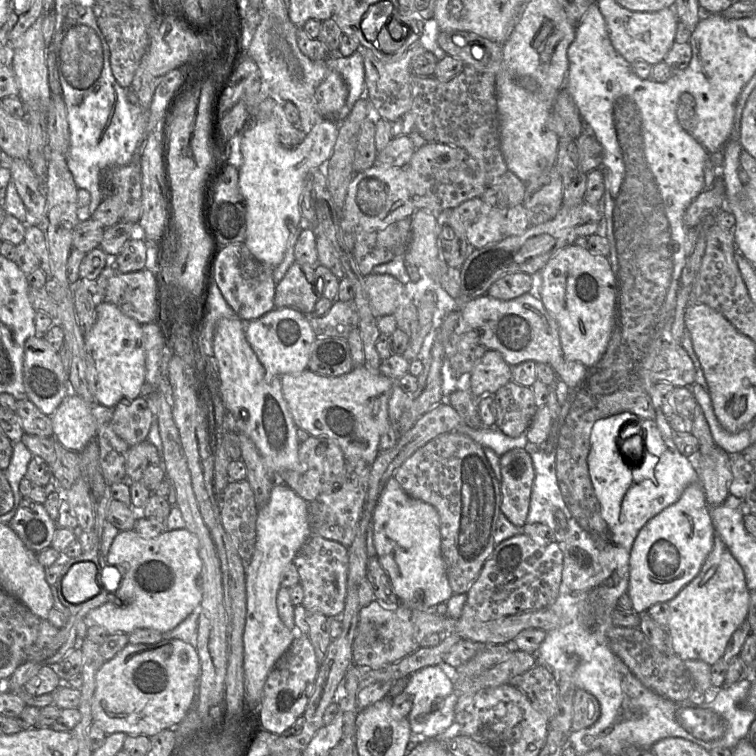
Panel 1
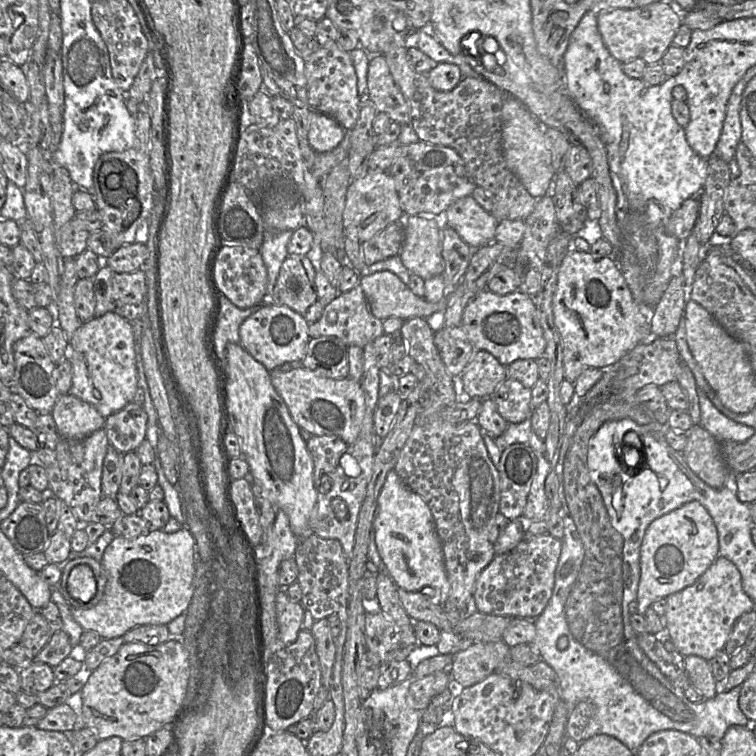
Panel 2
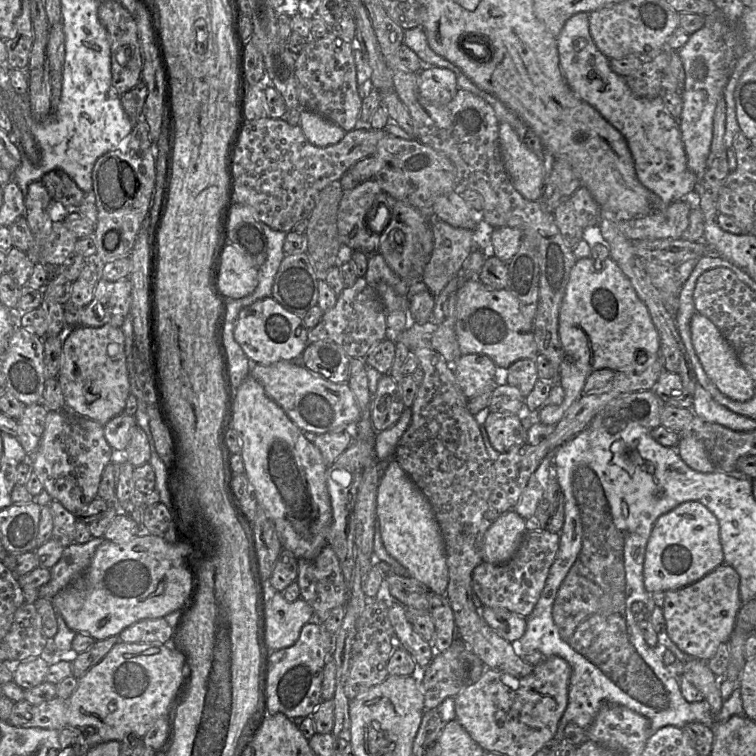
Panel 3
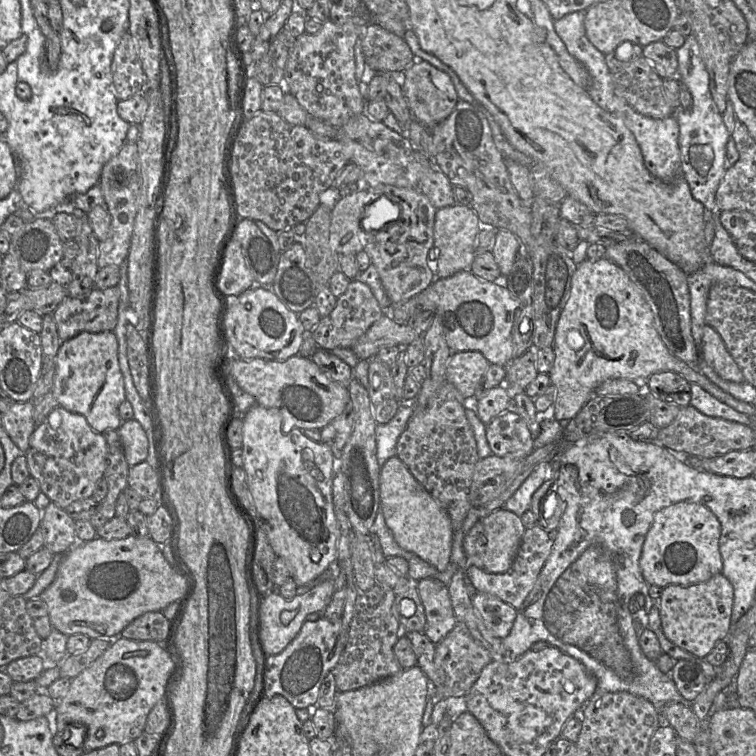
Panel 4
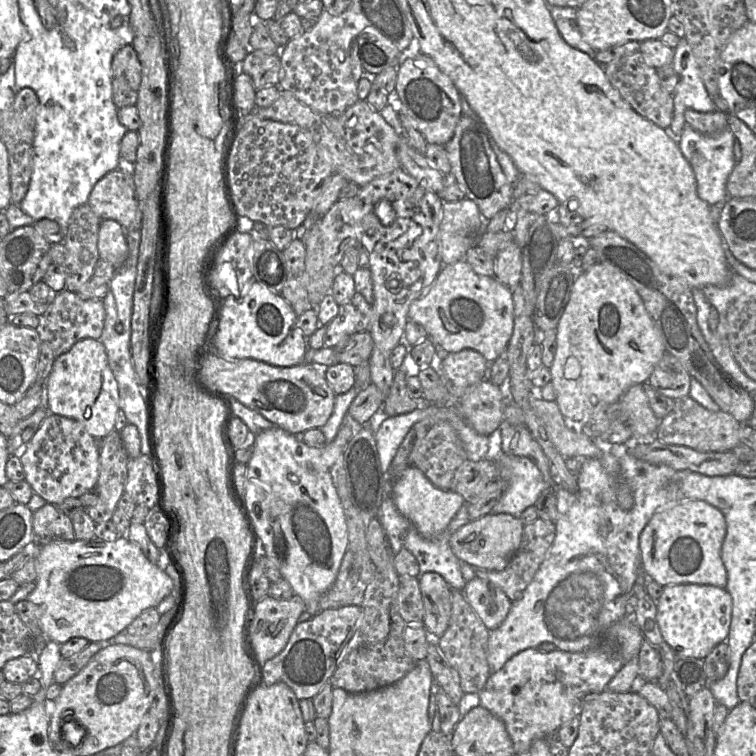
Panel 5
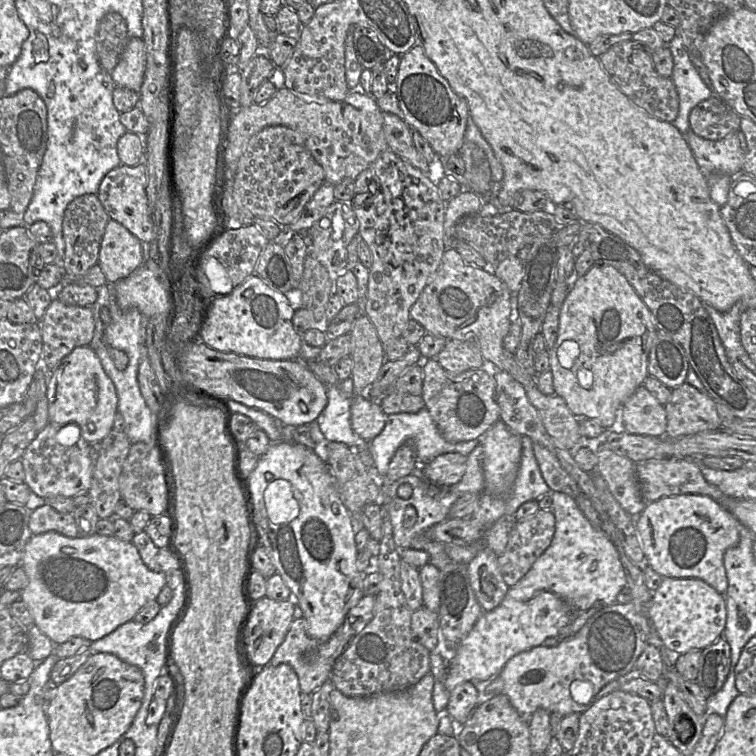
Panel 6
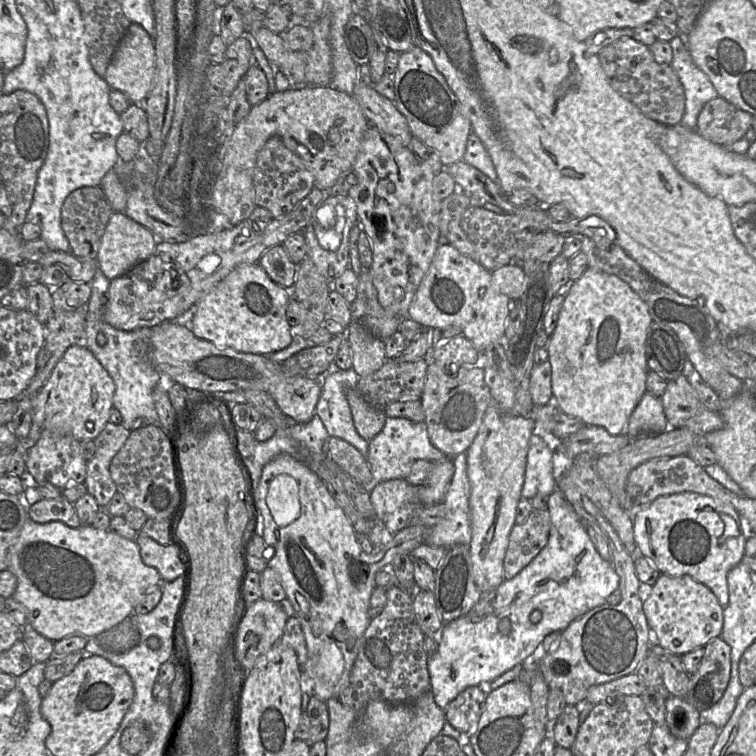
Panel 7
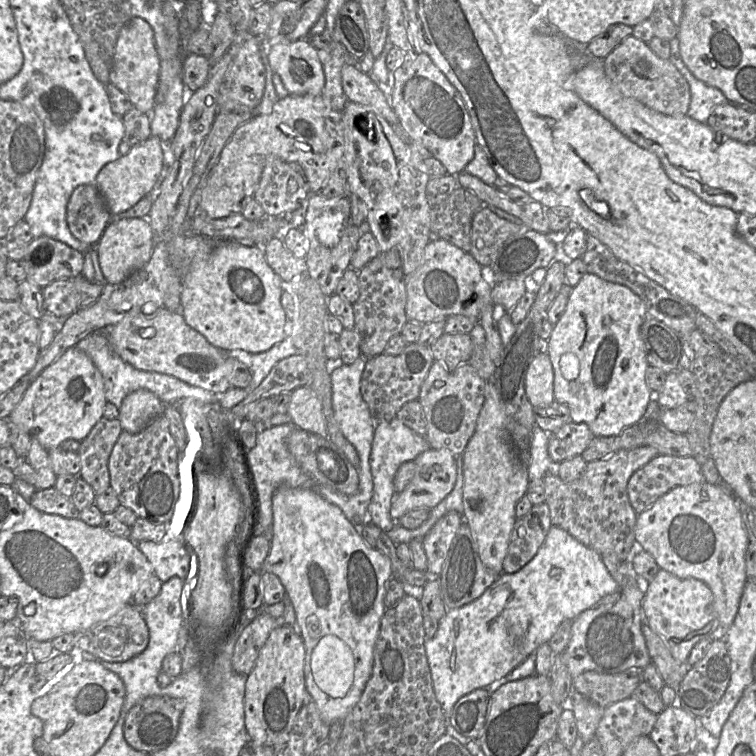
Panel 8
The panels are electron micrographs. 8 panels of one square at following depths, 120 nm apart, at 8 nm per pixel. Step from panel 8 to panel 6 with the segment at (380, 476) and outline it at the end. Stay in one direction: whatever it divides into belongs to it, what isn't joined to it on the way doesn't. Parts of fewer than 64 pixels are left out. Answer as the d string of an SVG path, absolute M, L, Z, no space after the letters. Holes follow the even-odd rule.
M423 408L417 413L391 414L388 415L382 432L370 442L374 464L380 475L386 475L388 472L389 463L395 452L406 442L410 443L415 450L417 467L420 467L420 464L429 463L434 458L442 454L459 453L463 456L468 456L477 447L477 445L479 445L479 440L456 443L445 440L427 408Z

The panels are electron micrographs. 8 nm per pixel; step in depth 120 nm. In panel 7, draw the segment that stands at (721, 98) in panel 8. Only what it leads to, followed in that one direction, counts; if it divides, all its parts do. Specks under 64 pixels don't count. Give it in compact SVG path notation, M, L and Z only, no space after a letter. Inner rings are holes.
M678 33L671 41L671 67L677 74L685 93L685 112L681 124L696 129L704 105L718 95L707 75L694 63L686 48L686 37Z

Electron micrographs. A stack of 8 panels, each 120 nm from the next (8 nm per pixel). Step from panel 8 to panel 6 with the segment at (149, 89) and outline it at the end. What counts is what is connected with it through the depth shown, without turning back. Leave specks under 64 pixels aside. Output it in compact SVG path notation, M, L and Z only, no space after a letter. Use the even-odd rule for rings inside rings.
M129 38L121 57L110 72L116 86L140 92L145 68L146 50L142 38Z

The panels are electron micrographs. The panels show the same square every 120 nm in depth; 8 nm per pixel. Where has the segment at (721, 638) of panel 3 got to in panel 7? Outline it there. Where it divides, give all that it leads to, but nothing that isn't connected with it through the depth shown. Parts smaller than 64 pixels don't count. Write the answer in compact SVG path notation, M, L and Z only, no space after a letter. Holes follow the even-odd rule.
M661 573L643 603L643 610L656 643L678 655L704 647L721 636L724 607L709 587L691 576Z

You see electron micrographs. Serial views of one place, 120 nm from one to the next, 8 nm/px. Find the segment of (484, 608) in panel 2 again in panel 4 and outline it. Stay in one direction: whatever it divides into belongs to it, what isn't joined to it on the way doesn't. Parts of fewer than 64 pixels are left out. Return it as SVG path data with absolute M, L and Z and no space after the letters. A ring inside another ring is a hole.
M540 525L526 529L511 567L504 573L489 573L475 565L468 565L466 576L476 591L496 596L519 610L532 590L556 540L557 530L546 530Z

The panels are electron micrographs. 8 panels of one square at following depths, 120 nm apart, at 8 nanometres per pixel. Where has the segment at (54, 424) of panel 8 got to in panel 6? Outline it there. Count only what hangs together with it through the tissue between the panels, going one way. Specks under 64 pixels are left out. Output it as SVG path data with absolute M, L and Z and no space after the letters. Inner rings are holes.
M89 346L74 348L51 371L47 385L49 422L58 424L75 423L80 427L80 436L88 443L101 442L113 429L114 416L117 411L118 396L113 381L105 373L101 361Z

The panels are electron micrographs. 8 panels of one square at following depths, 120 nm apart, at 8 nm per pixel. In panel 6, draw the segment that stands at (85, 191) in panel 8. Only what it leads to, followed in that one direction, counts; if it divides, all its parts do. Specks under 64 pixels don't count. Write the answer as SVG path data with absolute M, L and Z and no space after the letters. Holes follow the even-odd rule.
M97 194L81 195L69 203L65 209L62 224L65 251L60 263L68 281L80 280L93 265L98 263L101 241L109 219Z

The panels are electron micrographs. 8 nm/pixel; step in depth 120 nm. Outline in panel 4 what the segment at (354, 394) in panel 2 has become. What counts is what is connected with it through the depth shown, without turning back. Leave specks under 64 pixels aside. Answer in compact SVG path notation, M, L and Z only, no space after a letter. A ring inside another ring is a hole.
M295 355L284 361L271 361L231 357L220 364L219 371L228 385L232 378L257 404L277 409L282 416L283 433L289 433L293 428L321 430L350 403L347 387L329 379L310 358Z

